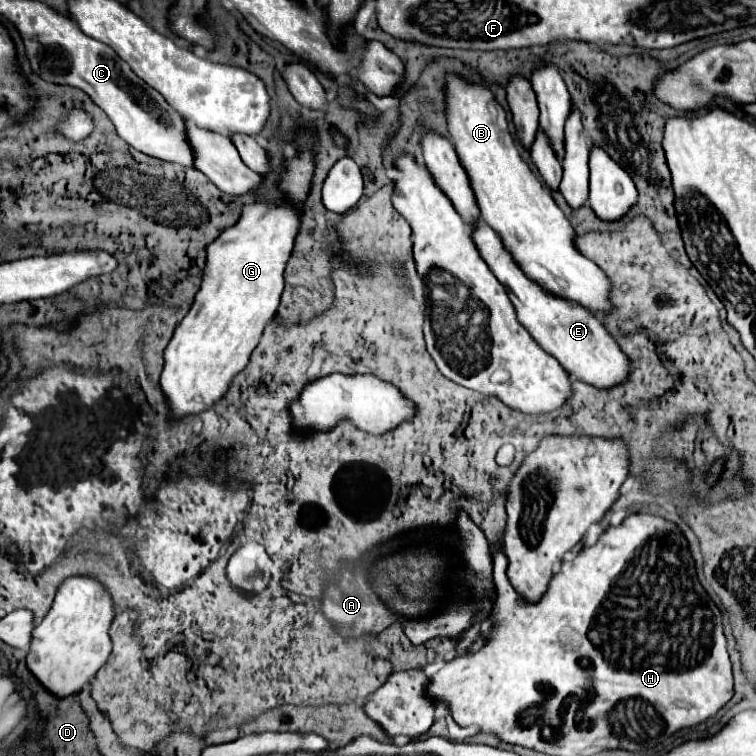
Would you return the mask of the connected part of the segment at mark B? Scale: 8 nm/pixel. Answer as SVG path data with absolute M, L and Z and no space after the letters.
M456 73L446 75L446 123L464 171L472 183L480 217L502 235L522 271L554 295L572 299L592 313L608 311L610 281L604 271L578 253L572 243L574 229L556 205L548 187L522 159L516 139L510 133L504 107L484 83L474 83Z

